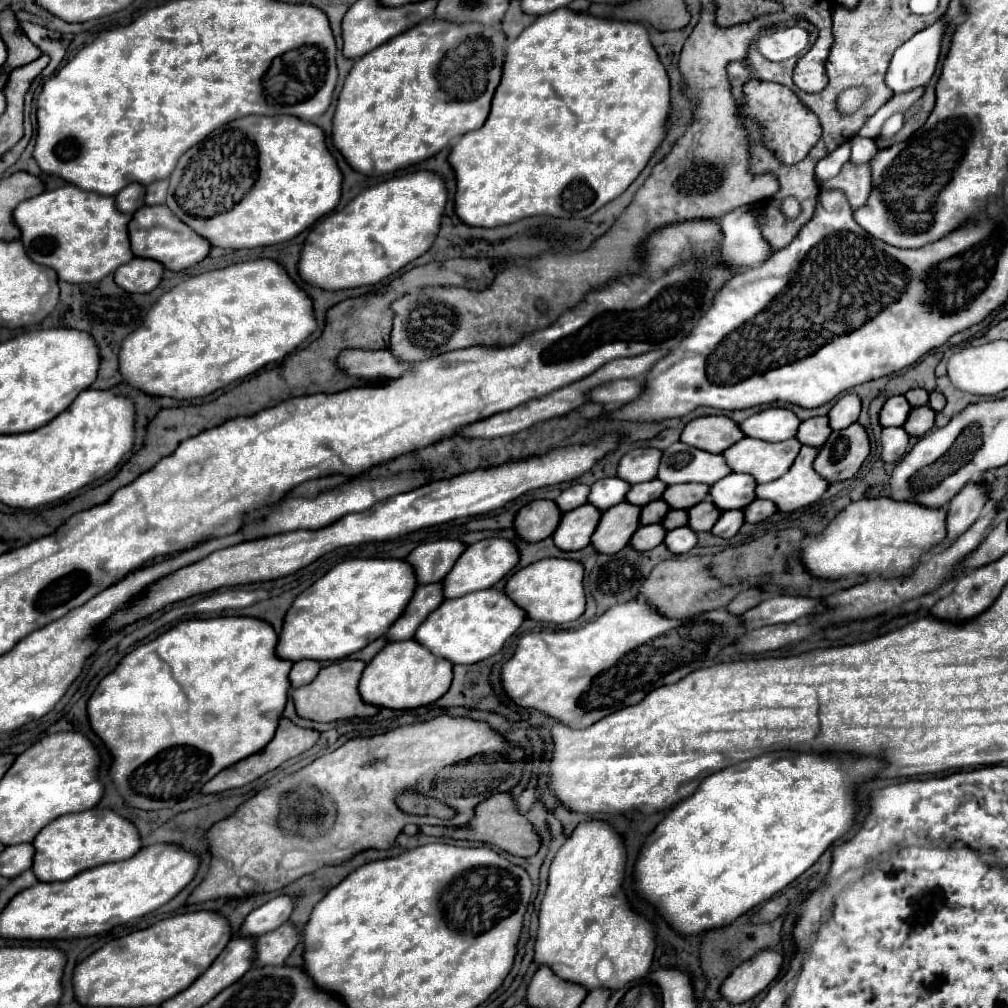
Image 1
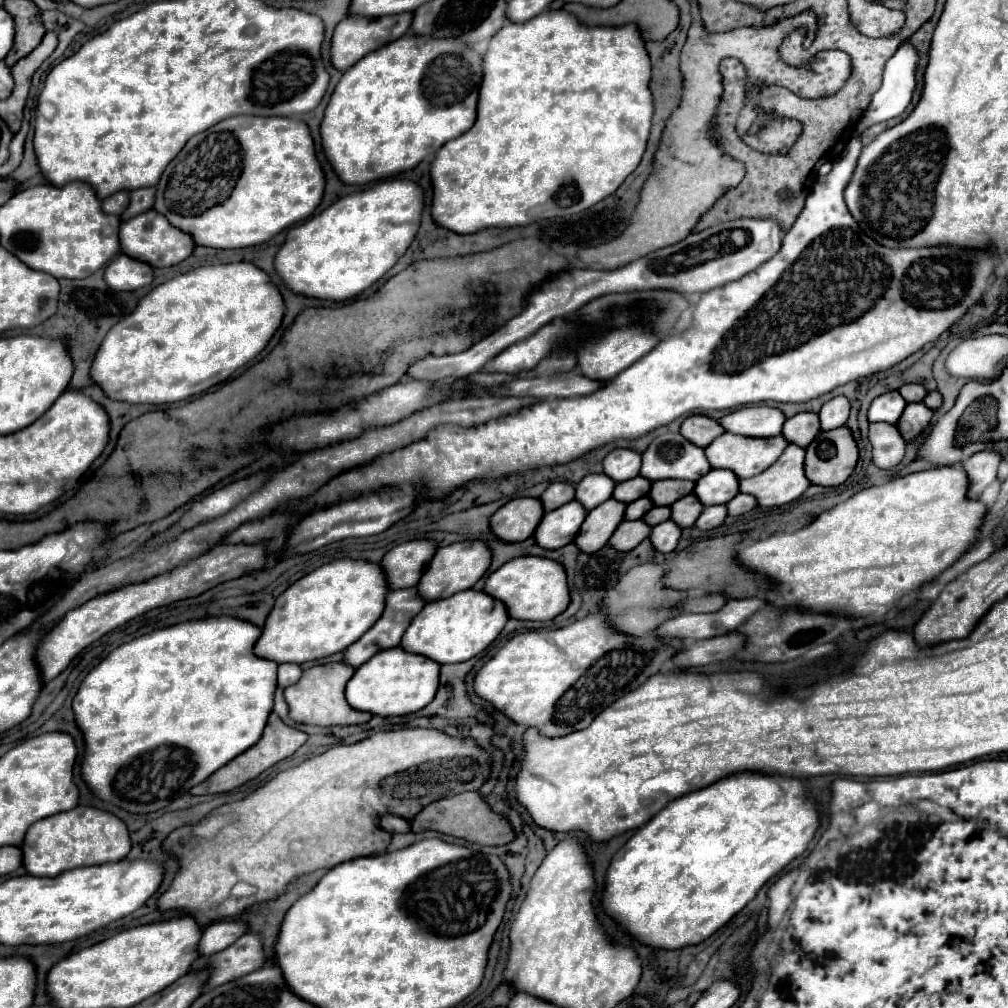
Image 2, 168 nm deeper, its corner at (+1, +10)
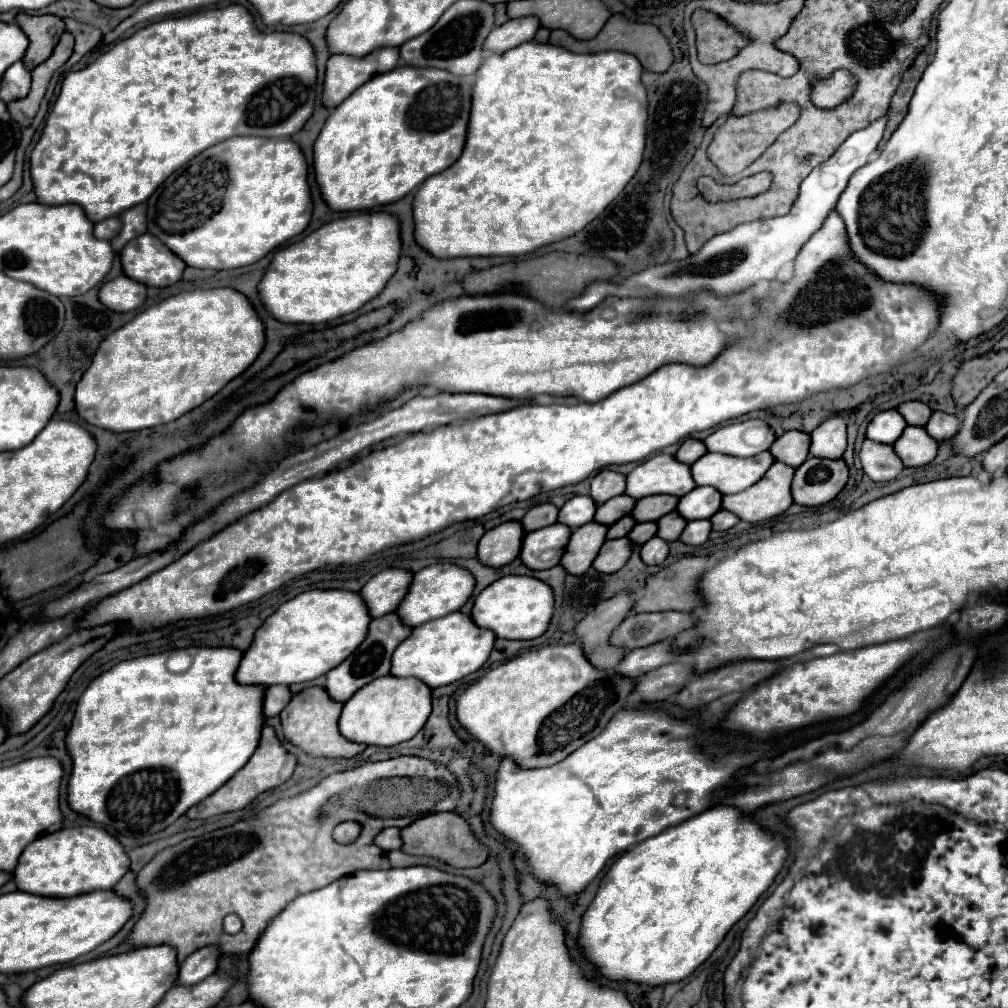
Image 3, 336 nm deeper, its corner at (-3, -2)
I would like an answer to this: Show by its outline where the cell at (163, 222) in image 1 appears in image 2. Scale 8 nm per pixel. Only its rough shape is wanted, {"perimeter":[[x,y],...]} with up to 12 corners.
{"perimeter":[[155,210],[123,222],[121,252],[153,268],[195,248]]}

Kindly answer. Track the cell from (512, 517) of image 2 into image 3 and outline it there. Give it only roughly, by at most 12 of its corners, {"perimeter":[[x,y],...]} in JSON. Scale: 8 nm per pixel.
{"perimeter":[[499,524],[479,540],[479,560],[493,568],[521,554],[525,528]]}

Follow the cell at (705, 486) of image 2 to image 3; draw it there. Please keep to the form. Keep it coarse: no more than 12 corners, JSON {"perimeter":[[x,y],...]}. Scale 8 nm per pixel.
{"perimeter":[[697,486],[681,498],[687,520],[711,518],[723,508],[723,494]]}

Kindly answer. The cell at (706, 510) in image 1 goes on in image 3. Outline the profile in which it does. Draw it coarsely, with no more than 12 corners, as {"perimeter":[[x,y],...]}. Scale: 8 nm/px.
{"perimeter":[[679,512],[659,518],[657,536],[679,540],[687,526]]}

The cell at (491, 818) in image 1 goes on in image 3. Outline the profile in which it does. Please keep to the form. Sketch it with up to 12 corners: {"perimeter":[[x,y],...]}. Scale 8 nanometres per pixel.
{"perimeter":[[457,812],[423,816],[403,828],[403,852],[457,868],[489,858]]}

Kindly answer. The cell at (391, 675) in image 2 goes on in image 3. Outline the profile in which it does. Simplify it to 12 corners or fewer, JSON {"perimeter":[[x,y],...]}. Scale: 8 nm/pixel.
{"perimeter":[[381,676],[343,706],[345,736],[391,746],[433,710],[419,678]]}

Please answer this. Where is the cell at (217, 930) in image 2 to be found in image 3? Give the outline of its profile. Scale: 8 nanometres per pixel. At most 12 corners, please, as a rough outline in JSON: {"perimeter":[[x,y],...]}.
{"perimeter":[[217,946],[193,952],[181,964],[177,984],[197,984],[217,970]]}

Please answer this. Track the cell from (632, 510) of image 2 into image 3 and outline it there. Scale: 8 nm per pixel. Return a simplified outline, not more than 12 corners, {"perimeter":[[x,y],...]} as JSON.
{"perimeter":[[633,516],[609,526],[609,538],[623,538],[633,530]]}

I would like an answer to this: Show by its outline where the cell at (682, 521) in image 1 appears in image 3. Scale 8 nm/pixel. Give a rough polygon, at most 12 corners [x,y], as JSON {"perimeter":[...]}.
{"perimeter":[[643,522],[629,532],[635,544],[645,544],[657,534],[655,522]]}

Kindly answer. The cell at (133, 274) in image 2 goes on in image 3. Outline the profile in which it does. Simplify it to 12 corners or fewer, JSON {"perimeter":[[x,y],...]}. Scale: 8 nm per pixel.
{"perimeter":[[125,274],[105,282],[99,300],[115,312],[145,302],[147,286]]}

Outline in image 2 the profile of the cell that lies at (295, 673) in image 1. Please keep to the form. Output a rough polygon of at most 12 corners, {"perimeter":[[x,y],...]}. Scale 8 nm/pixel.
{"perimeter":[[281,664],[277,686],[287,688],[301,678],[297,664]]}

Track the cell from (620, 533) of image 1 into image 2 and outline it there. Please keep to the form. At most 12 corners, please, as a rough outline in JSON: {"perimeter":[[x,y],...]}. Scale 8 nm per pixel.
{"perimeter":[[609,498],[585,516],[577,548],[591,554],[623,522],[625,504]]}

